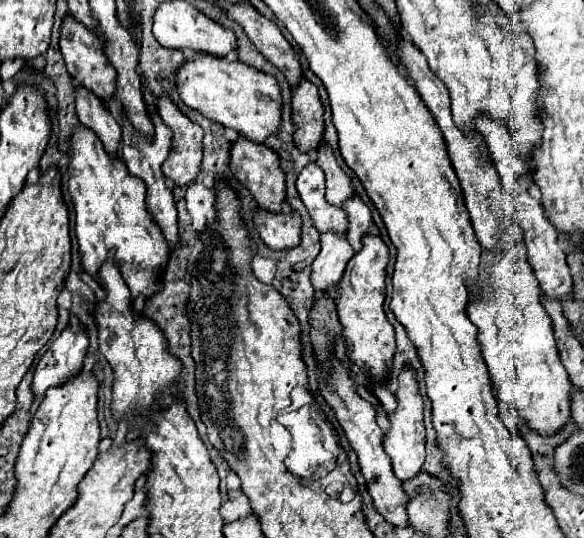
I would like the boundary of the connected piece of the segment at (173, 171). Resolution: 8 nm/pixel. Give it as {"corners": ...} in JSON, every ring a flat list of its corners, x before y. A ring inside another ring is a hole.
{"corners":[[160,96,160,100,156,100,156,108,166,126,174,132,172,148,162,164,162,172,166,178,172,178,176,186,186,186,200,170,202,128,188,120,168,96]]}

